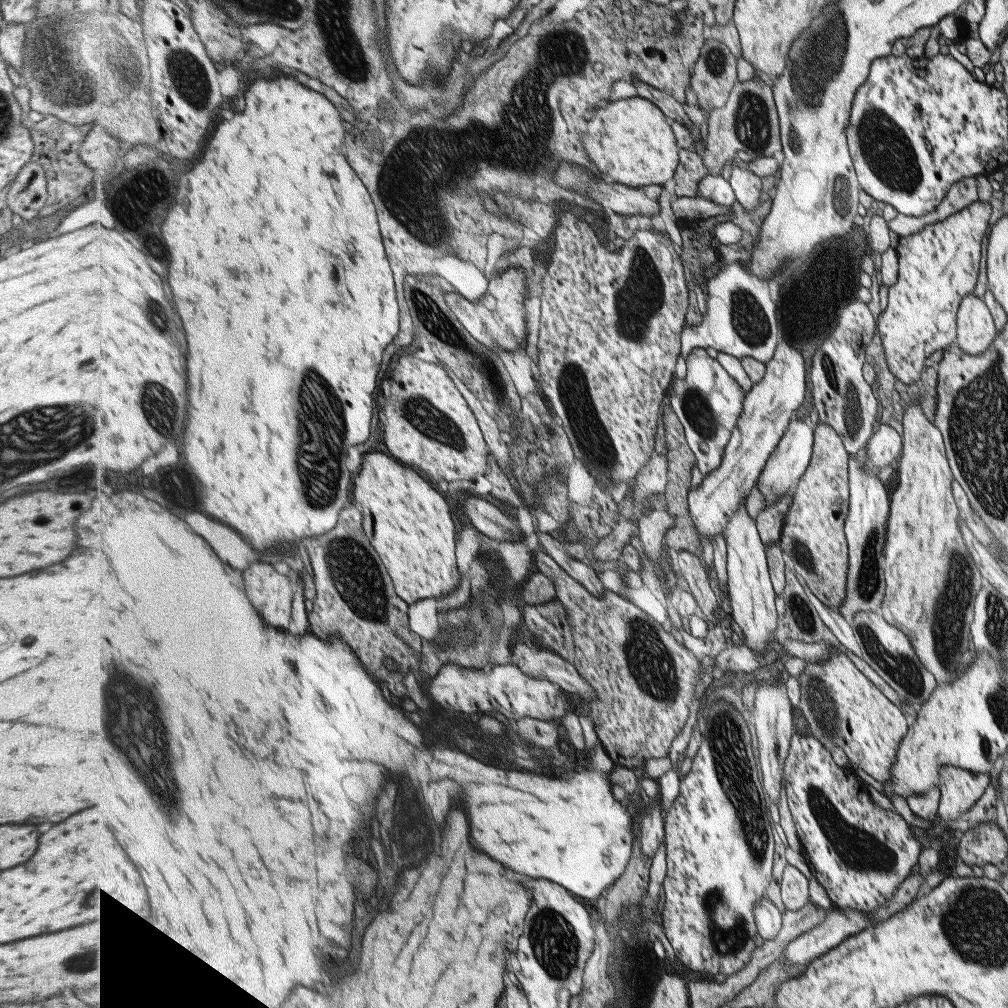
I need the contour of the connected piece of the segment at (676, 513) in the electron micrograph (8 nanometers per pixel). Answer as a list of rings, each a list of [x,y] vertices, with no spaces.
[[[667,406],[664,409],[663,424],[665,426],[665,437],[667,446],[667,457],[669,460],[668,467],[668,487],[666,488],[666,500],[667,509],[674,516],[674,520],[677,520],[677,526],[671,527],[671,536],[675,536],[679,548],[683,548],[683,551],[693,550],[697,554],[703,554],[703,546],[701,546],[701,540],[699,540],[699,530],[697,530],[695,519],[692,517],[692,512],[689,506],[688,496],[691,491],[691,478],[695,478],[695,470],[700,470],[699,459],[693,452],[686,437],[686,430],[683,426],[682,420],[679,415],[670,407]]]

